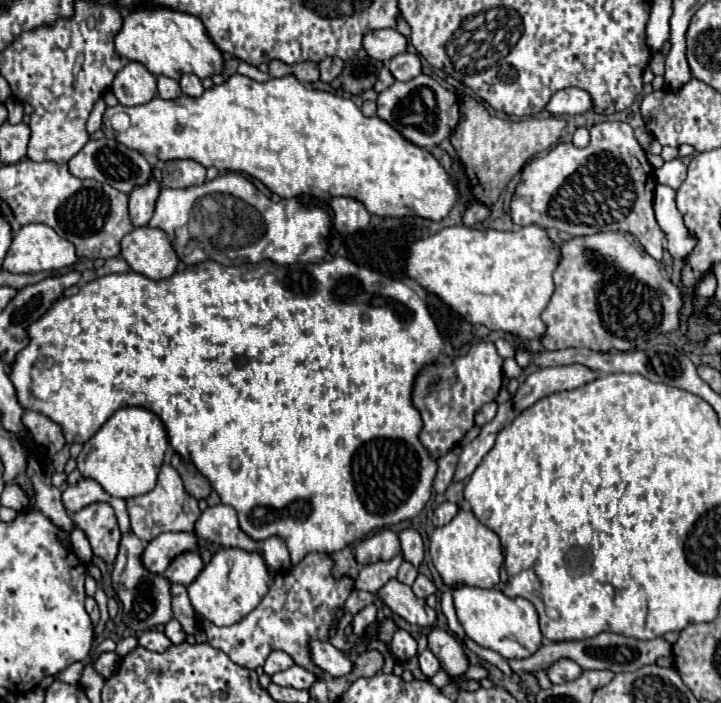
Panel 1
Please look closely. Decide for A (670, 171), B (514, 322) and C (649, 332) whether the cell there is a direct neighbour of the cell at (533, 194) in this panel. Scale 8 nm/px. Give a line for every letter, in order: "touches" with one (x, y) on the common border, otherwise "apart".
A: touches (655, 177)
B: touches (532, 224)
C: touches (623, 231)

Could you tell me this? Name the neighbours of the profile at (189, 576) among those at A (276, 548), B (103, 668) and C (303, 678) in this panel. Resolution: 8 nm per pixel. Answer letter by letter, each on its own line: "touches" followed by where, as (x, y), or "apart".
A: apart
B: apart
C: apart

